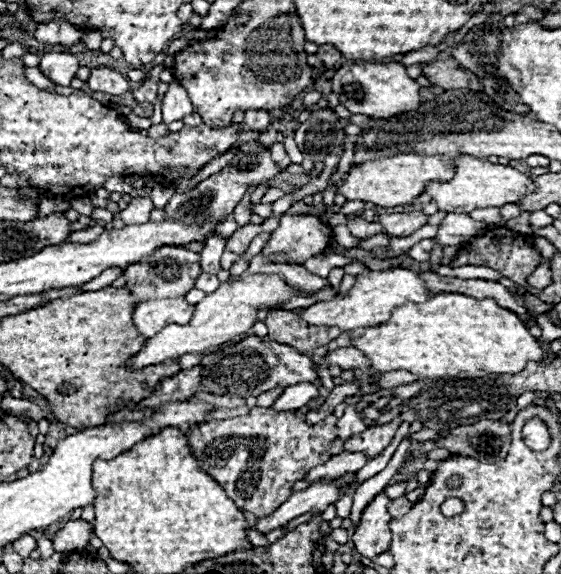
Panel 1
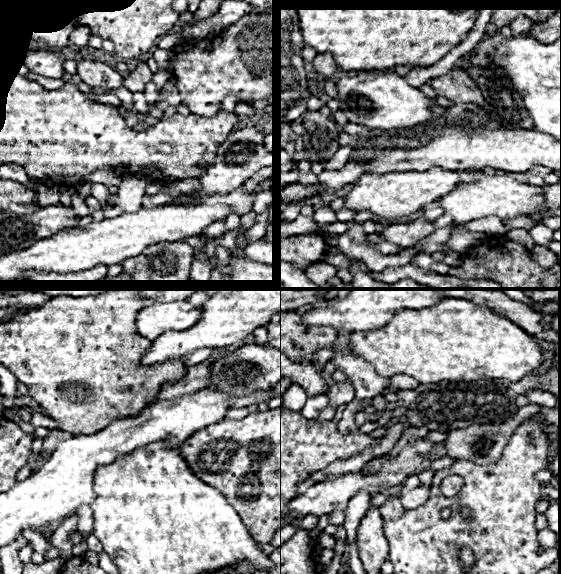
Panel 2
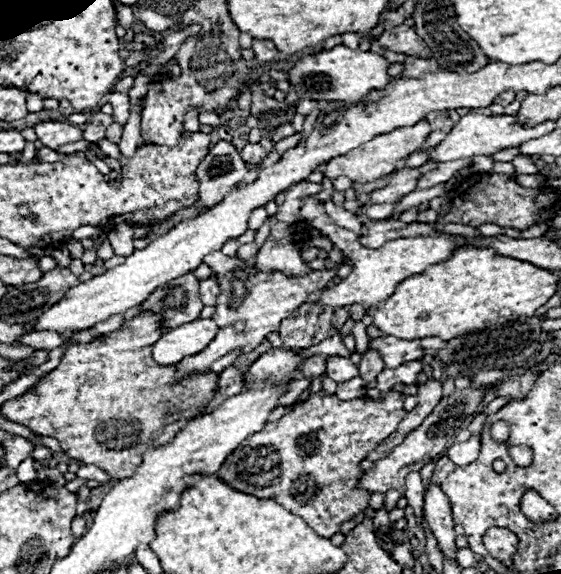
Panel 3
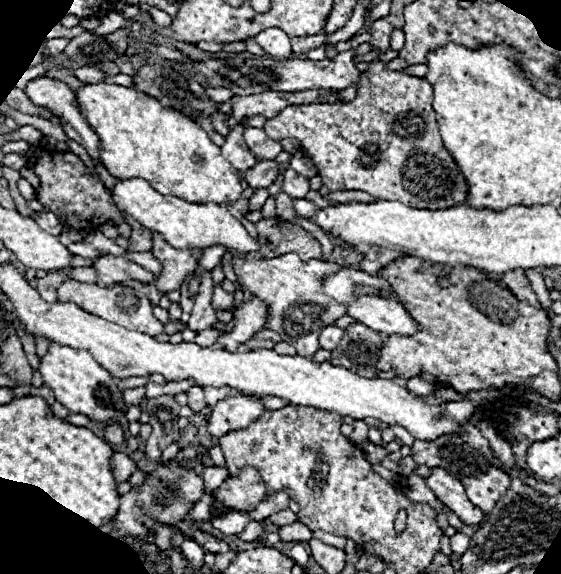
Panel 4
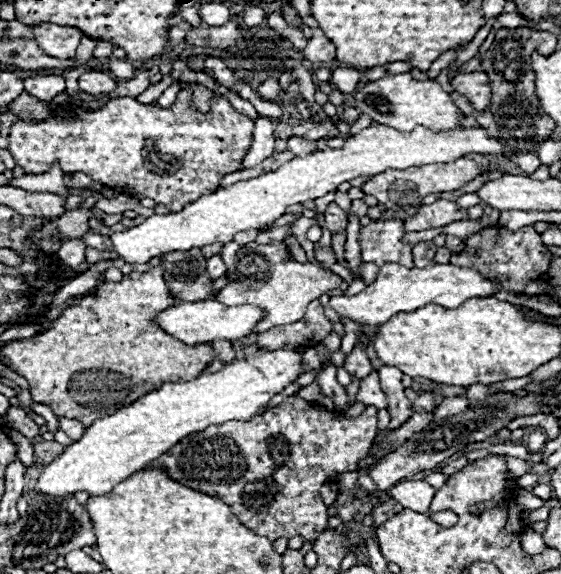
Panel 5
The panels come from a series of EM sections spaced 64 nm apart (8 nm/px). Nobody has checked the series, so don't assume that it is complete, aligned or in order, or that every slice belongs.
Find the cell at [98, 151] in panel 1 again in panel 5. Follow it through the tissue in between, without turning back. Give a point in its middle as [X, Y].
[195, 151]

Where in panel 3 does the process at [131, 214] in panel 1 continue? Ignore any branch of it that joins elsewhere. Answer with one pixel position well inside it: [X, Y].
[121, 236]

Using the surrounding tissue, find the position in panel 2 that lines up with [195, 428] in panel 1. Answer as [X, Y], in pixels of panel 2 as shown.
[194, 431]

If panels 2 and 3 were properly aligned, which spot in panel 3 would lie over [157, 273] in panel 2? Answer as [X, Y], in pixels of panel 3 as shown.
[168, 310]

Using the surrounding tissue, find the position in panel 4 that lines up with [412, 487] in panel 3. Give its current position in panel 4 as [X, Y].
[335, 54]

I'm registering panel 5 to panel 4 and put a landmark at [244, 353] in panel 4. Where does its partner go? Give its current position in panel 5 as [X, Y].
[277, 212]

